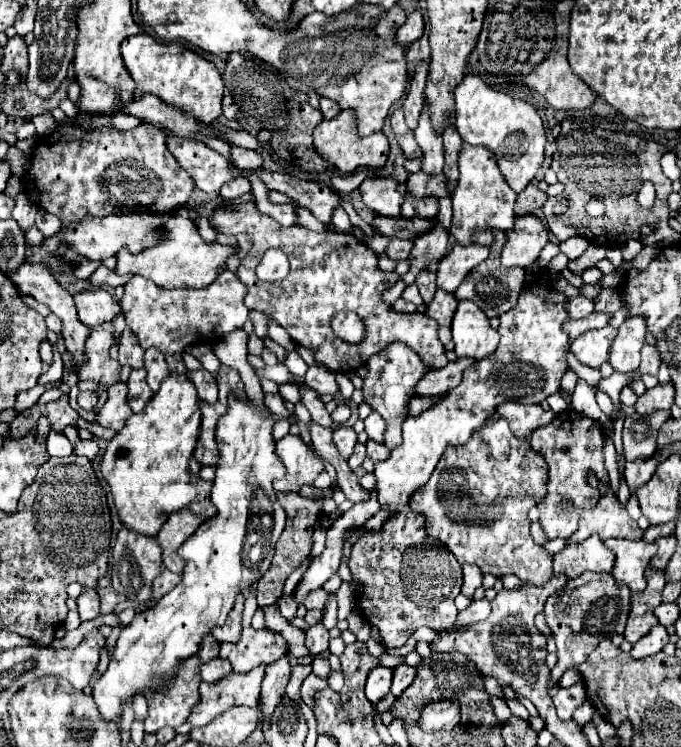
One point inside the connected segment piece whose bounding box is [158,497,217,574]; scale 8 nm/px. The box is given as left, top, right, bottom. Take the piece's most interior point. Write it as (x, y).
(181, 524)

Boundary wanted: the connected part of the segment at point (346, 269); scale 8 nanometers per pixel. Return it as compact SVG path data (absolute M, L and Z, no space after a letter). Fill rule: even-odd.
M250 202L232 204L230 208L226 204L216 204L208 220L216 232L242 230L250 236L252 248L236 272L242 284L248 286L246 306L274 318L294 342L300 342L304 348L314 350L316 360L322 362L328 370L356 370L358 366L366 364L372 354L378 354L386 344L396 340L406 342L432 368L444 368L448 364L446 350L438 340L438 322L420 312L396 316L392 306L382 300L382 294L398 282L398 274L380 272L376 268L378 254L374 254L354 234L340 234L332 230L310 232L302 226L282 228L272 218L262 216ZM268 248L280 248L290 260L290 274L276 284L260 282L254 272ZM338 310L348 310L356 312L360 318L370 318L370 336L360 346L350 346L334 336L330 320Z

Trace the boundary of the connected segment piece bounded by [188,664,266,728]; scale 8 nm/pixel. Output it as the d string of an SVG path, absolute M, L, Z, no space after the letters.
M260 664L248 674L232 672L218 684L200 684L202 698L192 708L188 722L196 728L210 724L216 716L220 716L230 706L248 706L254 708L254 700L258 700L258 688L264 680L266 666Z

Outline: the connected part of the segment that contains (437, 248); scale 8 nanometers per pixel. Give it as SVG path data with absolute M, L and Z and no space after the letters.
M432 220L432 222L434 222L434 228L428 234L414 238L414 248L408 256L410 270L402 278L406 284L412 284L422 270L426 270L432 262L440 262L446 256L448 232L440 226L438 220Z

